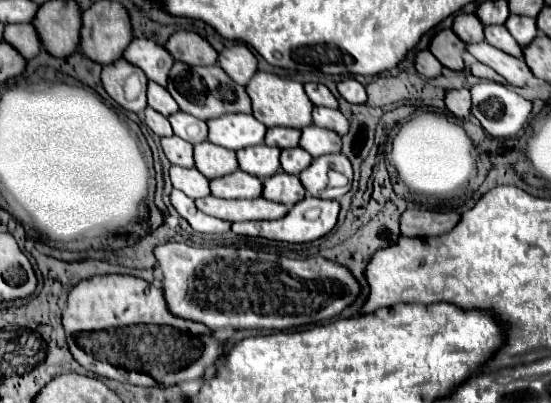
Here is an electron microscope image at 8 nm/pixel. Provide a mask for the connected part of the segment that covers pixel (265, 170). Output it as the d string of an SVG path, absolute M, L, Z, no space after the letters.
M254 145L254 147L244 147L242 151L236 151L238 167L258 179L272 177L274 173L280 171L280 149L278 147L266 147Z

